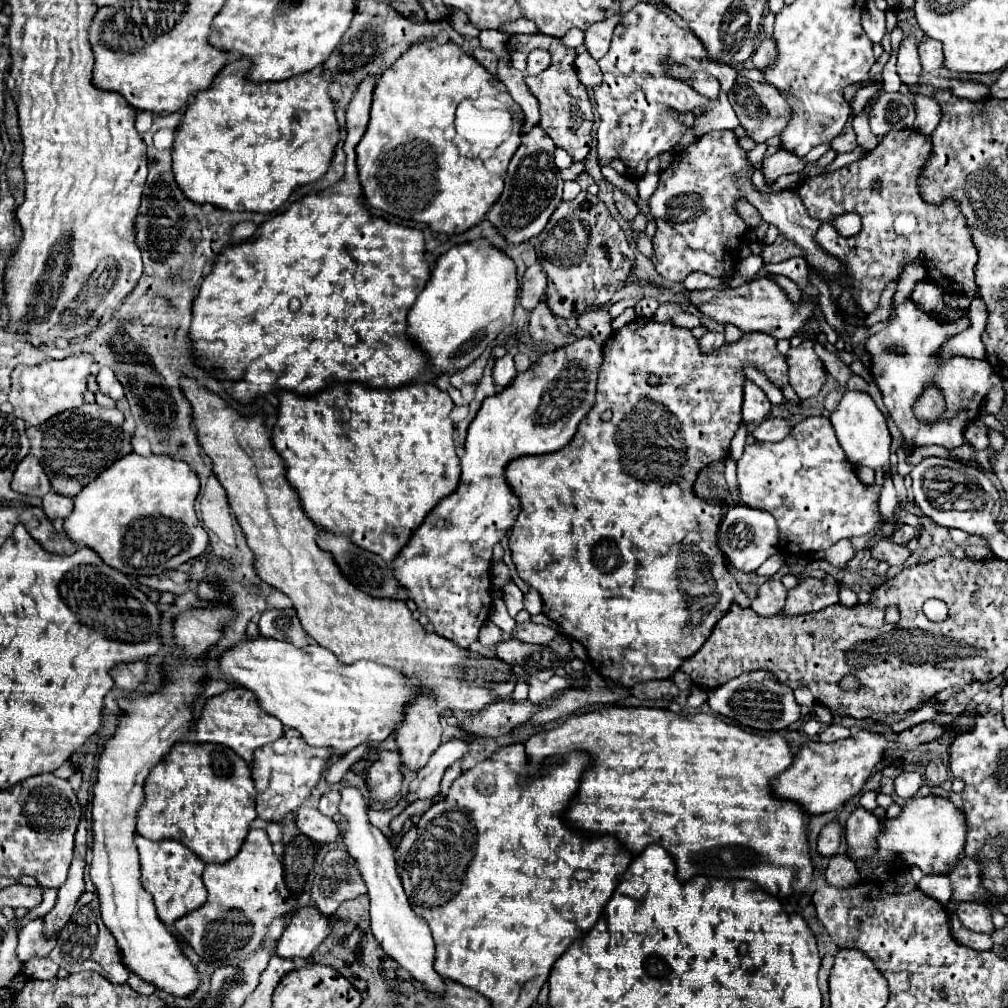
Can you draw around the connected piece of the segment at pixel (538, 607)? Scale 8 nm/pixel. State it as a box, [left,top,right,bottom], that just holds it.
[523,588,543,614]

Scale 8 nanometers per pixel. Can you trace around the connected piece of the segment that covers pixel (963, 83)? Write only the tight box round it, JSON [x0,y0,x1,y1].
[949,80,989,102]

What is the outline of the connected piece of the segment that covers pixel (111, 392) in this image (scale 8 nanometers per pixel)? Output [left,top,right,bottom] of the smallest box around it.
[97,368,123,400]

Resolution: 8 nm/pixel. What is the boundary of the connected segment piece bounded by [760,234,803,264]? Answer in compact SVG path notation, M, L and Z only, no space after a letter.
M779 234L776 240L766 245L760 256L764 264L783 262L790 257L802 256L803 251L793 241L787 239L784 235Z

